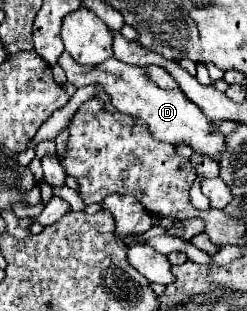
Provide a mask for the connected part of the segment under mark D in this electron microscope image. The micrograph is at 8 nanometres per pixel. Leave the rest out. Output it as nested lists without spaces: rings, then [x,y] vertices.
[[[67,53],[61,55],[59,59],[61,69],[67,73],[67,81],[73,83],[75,87],[83,87],[89,83],[101,83],[103,89],[111,91],[113,107],[125,115],[137,117],[149,125],[149,133],[163,143],[169,145],[189,145],[195,153],[205,155],[213,161],[219,161],[221,155],[225,153],[225,135],[201,115],[199,107],[193,107],[193,101],[185,99],[185,95],[179,89],[161,89],[153,81],[147,79],[145,69],[135,67],[135,65],[125,65],[111,57],[109,61],[97,65],[97,67],[81,67],[77,61],[69,59]]]

